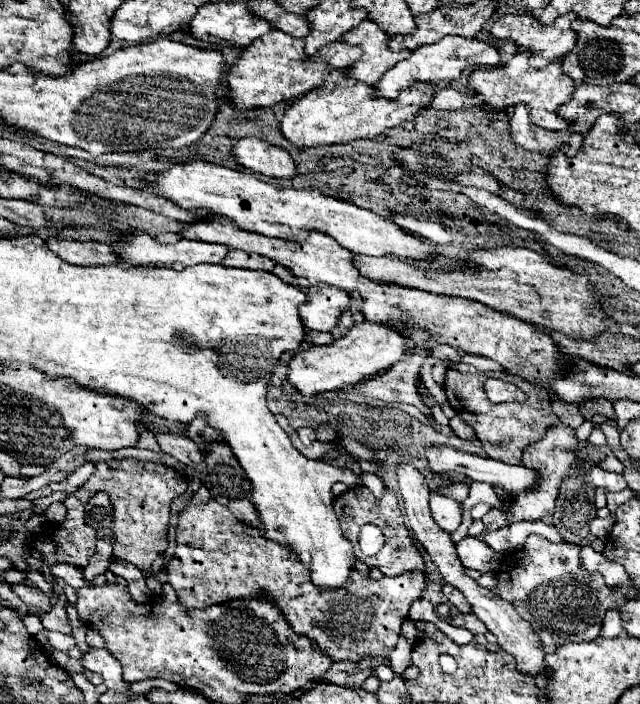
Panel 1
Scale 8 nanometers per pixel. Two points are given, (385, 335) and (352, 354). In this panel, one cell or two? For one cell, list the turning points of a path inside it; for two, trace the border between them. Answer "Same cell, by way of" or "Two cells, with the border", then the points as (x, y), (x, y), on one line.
Same cell, by way of (371, 342)

